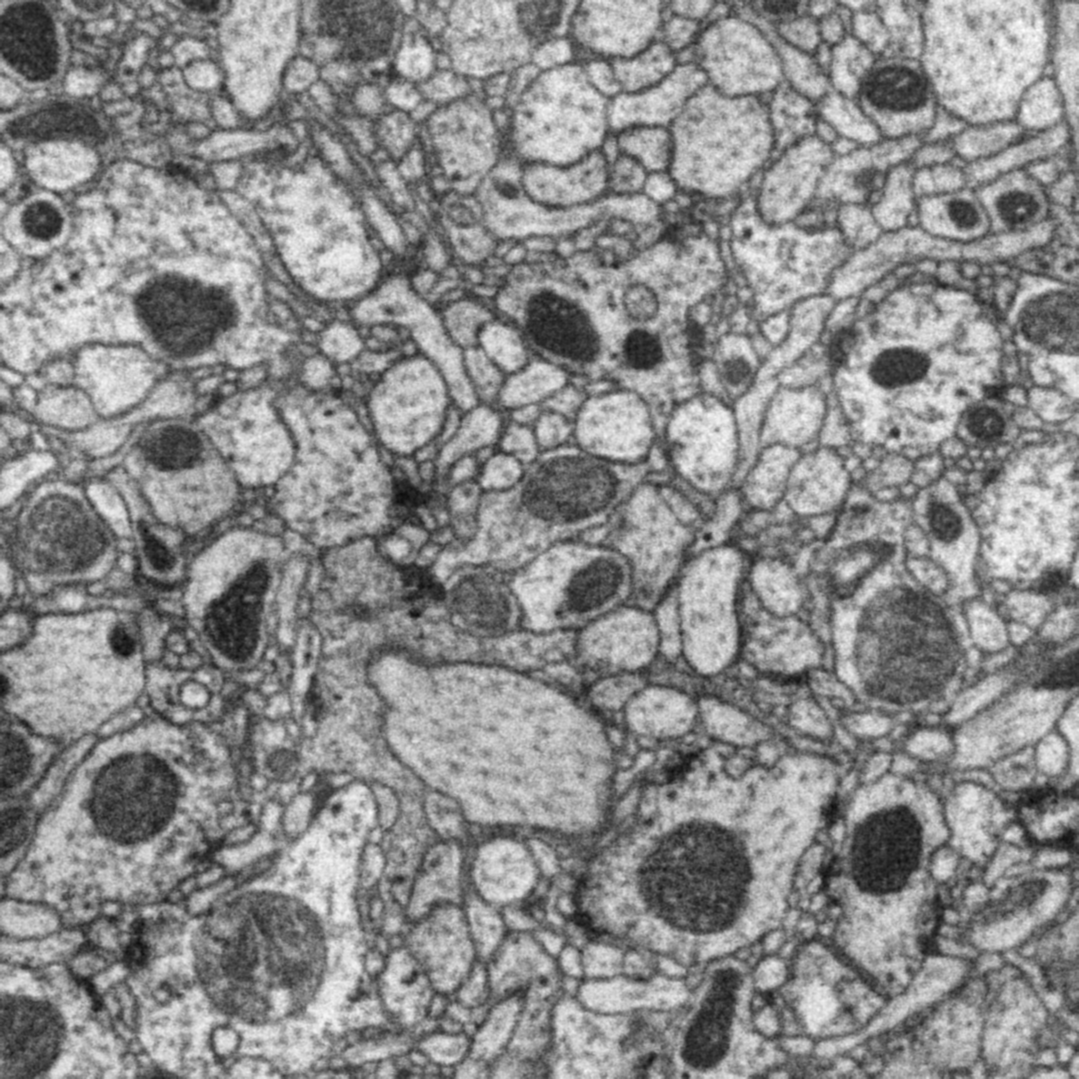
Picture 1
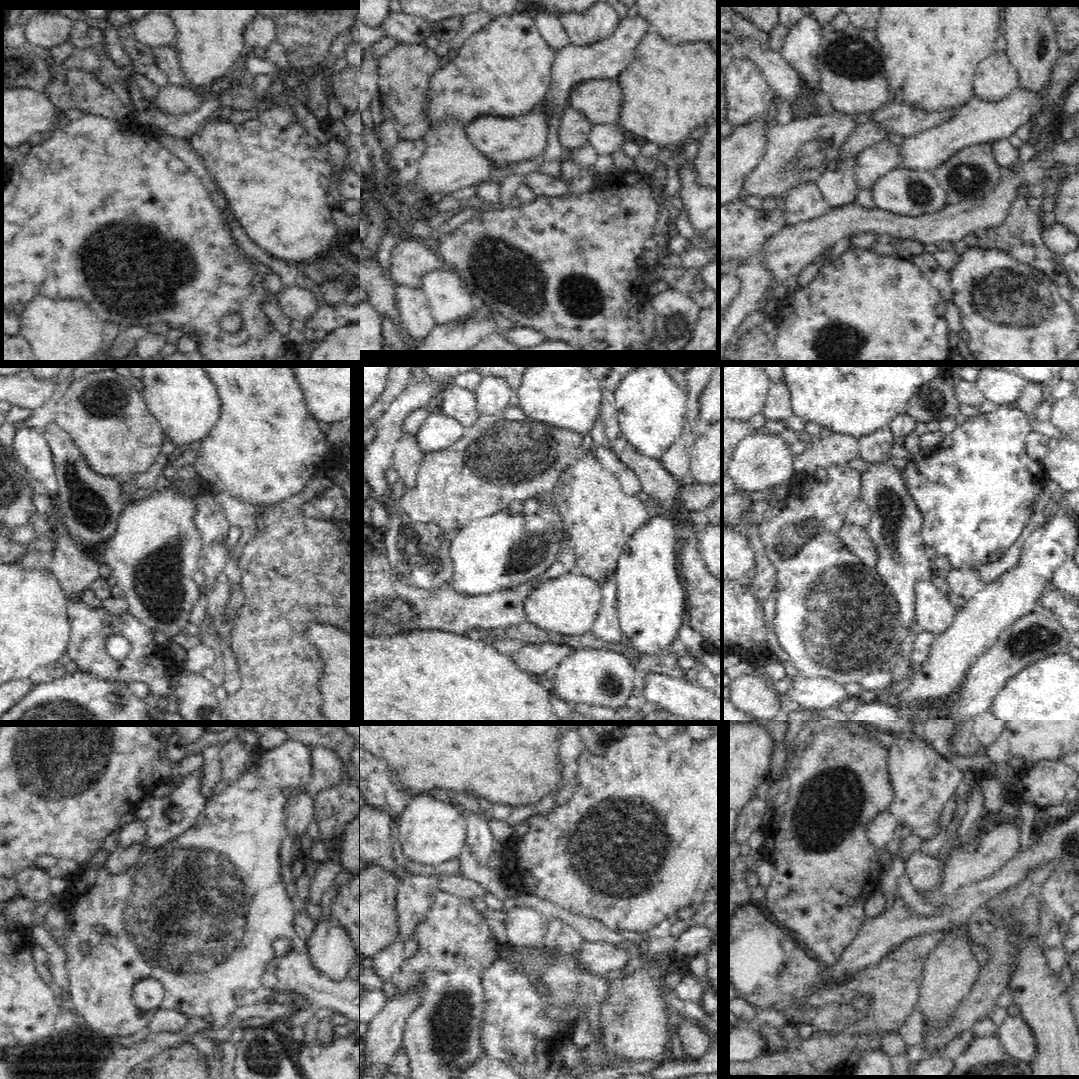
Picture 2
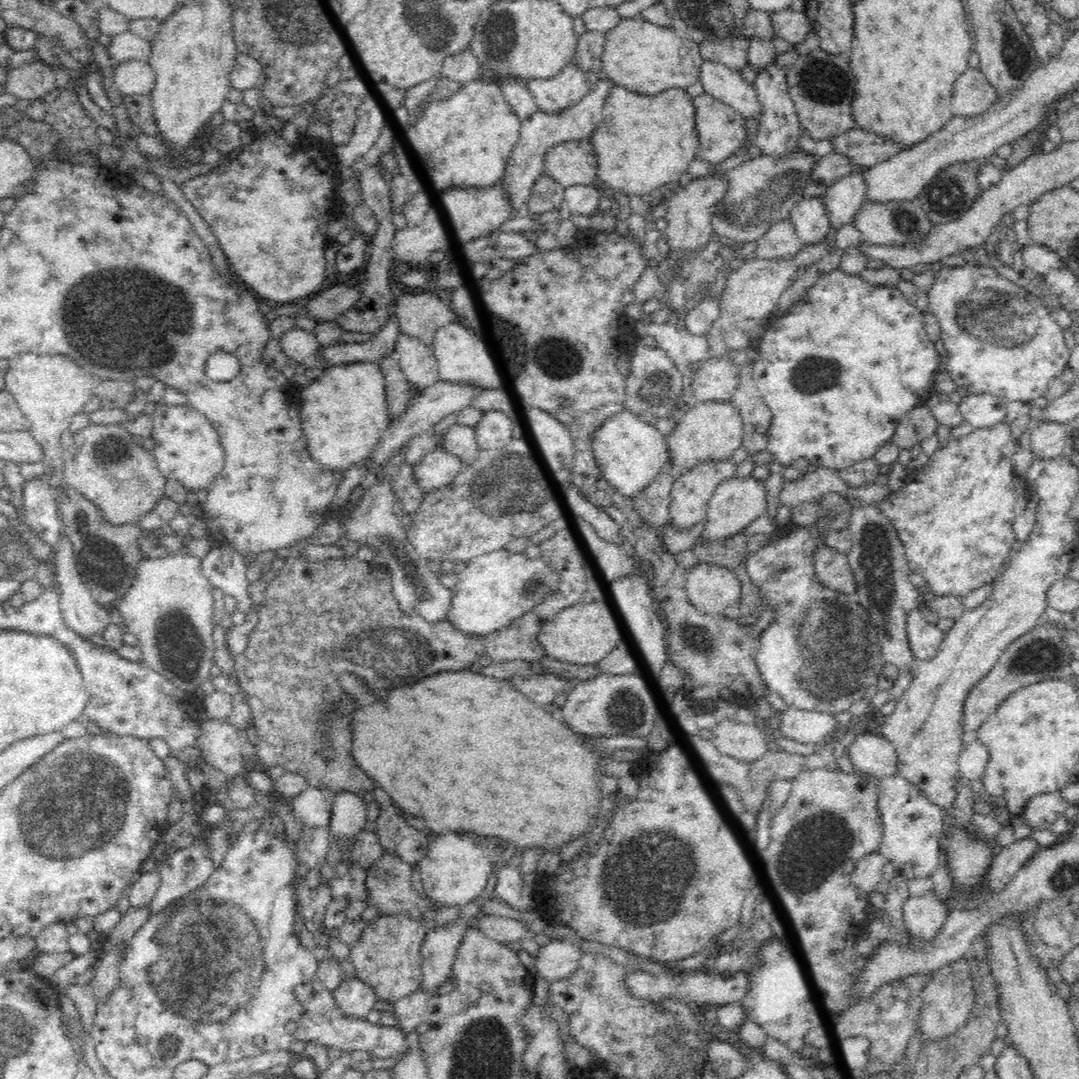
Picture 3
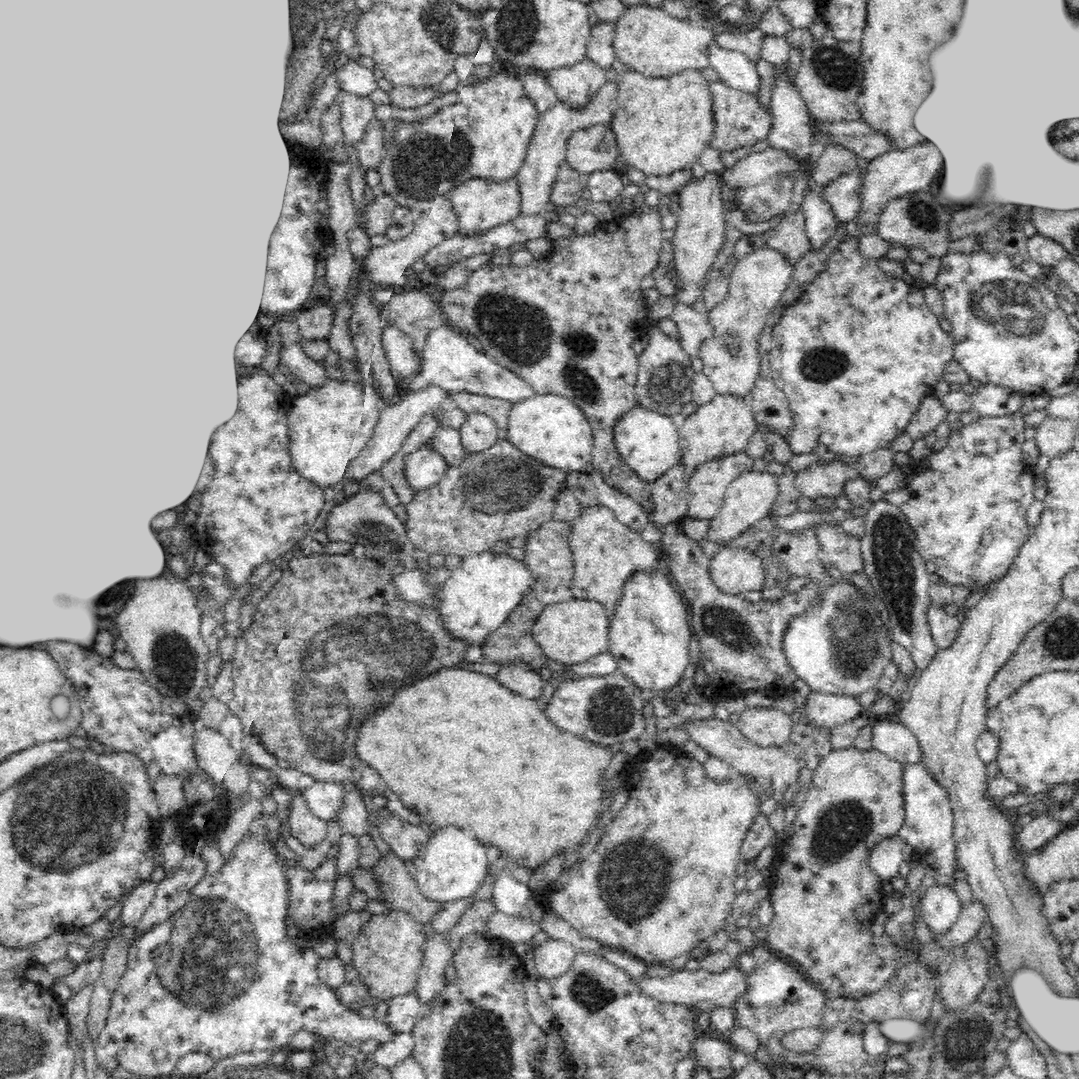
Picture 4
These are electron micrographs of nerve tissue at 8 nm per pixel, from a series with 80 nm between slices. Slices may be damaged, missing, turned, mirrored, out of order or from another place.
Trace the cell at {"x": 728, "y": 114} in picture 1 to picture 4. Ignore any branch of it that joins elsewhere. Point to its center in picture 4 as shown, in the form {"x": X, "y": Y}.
{"x": 662, "y": 124}

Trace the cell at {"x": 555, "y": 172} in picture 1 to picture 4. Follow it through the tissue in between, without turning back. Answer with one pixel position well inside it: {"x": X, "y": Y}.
{"x": 481, "y": 205}

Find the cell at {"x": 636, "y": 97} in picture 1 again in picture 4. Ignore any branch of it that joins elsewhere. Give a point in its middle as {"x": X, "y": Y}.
{"x": 536, "y": 179}

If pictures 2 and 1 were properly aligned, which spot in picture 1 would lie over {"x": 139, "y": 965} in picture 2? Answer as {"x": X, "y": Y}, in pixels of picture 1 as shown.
{"x": 217, "y": 1013}

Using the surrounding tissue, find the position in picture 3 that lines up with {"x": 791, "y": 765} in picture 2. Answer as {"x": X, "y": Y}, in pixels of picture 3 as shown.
{"x": 768, "y": 814}

